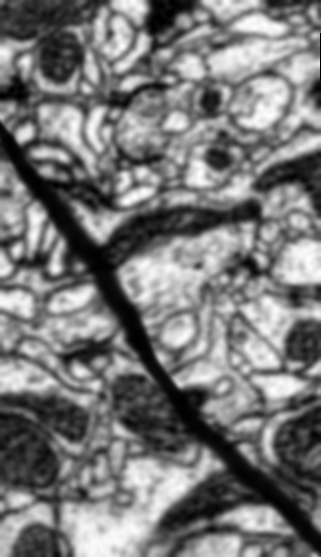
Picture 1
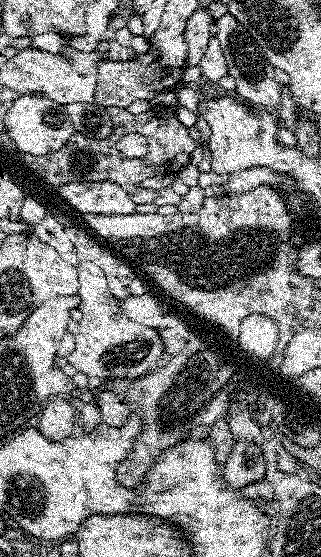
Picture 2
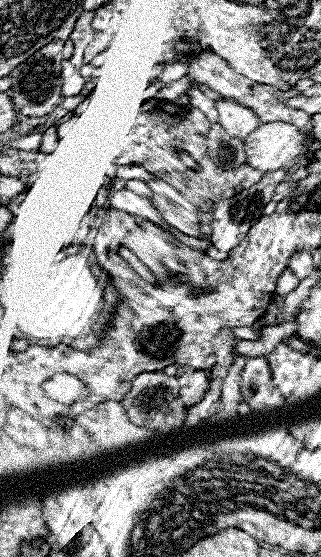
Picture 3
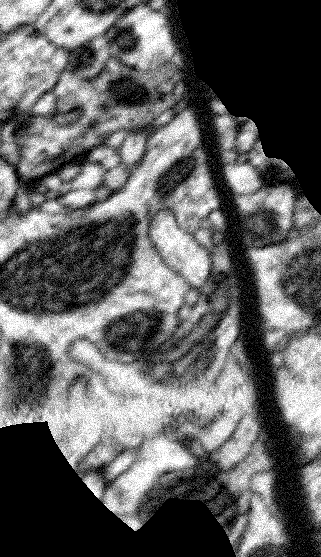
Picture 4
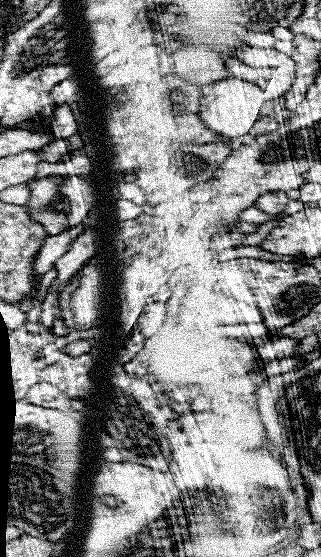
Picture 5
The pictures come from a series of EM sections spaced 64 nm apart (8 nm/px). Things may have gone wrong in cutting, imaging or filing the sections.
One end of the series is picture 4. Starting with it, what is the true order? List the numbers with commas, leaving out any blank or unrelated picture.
4, 2, 1, 5, 3

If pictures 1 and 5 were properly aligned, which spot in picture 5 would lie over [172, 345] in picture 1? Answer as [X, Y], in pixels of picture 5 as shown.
[147, 323]

